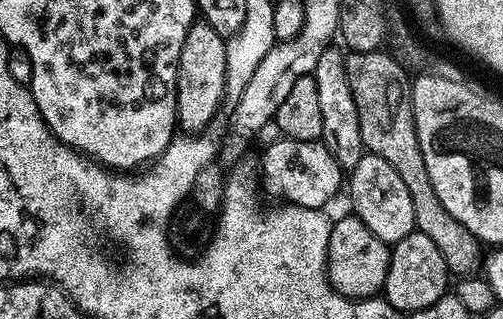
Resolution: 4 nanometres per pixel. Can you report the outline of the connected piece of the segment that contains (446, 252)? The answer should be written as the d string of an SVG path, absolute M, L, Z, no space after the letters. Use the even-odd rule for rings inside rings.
M383 49L370 52L352 52L345 57L346 76L358 108L358 124L363 149L369 154L376 154L386 164L398 172L402 184L410 191L410 204L414 204L416 229L430 240L434 240L442 260L446 260L449 275L457 279L470 278L481 269L480 249L482 243L465 226L458 224L438 200L434 184L430 184L430 172L426 172L426 160L418 144L414 112L412 111L412 82L410 74L403 70L388 52Z

